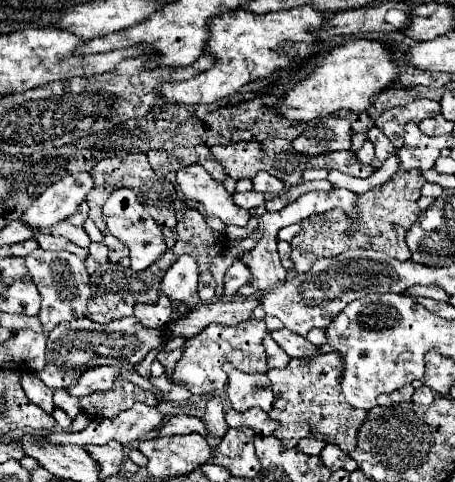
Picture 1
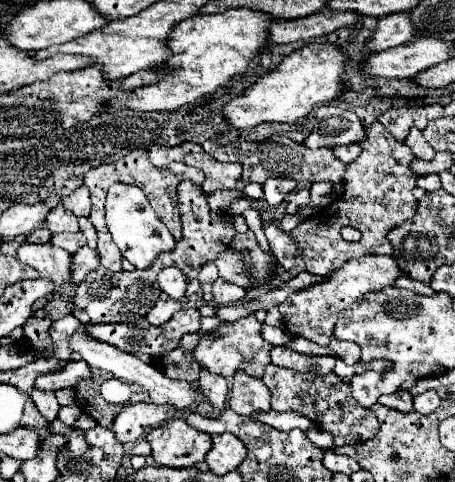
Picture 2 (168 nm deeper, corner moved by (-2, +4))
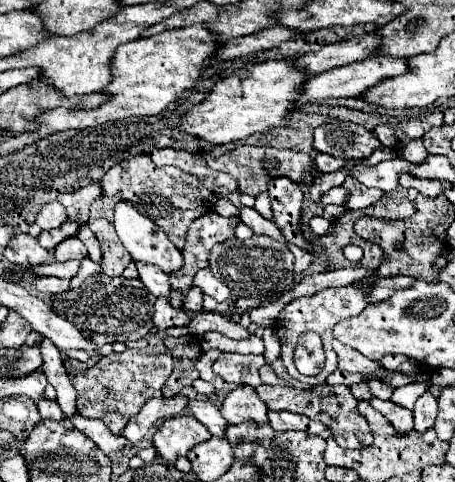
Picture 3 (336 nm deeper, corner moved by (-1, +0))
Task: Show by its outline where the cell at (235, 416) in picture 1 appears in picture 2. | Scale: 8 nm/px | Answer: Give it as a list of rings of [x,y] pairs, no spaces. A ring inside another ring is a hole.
[[[267,411],[267,413],[255,413],[255,419],[259,419],[261,423],[273,427],[273,429],[281,429],[281,431],[291,431],[295,427],[299,427],[301,431],[309,431],[313,427],[313,421],[309,421],[305,415],[297,413],[297,411],[287,411],[287,413],[277,413],[277,411]]]

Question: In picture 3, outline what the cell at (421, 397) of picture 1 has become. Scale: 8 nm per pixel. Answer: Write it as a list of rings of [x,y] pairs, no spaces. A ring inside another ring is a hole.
[[[424,393],[416,405],[414,405],[414,421],[416,421],[416,431],[426,431],[428,427],[434,425],[438,415],[438,399],[432,393]]]

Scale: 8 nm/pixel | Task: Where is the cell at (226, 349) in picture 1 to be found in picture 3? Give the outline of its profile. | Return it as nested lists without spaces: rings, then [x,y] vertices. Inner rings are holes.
[[[222,353],[214,361],[214,373],[228,383],[236,385],[260,385],[258,369],[264,365],[264,355],[232,355]]]

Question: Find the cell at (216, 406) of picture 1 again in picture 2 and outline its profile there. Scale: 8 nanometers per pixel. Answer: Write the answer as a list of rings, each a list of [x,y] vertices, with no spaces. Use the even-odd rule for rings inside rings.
[[[201,369],[199,387],[201,387],[201,393],[209,399],[209,403],[213,405],[215,411],[225,409],[225,397],[227,397],[227,381],[225,381],[225,377],[219,377],[219,375],[209,373],[207,369]]]

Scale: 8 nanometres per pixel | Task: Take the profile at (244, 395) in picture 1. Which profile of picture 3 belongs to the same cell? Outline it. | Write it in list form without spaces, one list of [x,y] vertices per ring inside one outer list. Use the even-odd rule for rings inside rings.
[[[240,385],[230,391],[220,411],[230,425],[238,425],[244,421],[256,421],[260,425],[268,423],[268,407],[250,385]]]

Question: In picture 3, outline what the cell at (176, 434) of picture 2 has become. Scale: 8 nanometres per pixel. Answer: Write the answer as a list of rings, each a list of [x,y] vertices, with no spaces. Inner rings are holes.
[[[180,415],[166,419],[154,433],[152,443],[162,461],[174,465],[178,457],[186,457],[192,447],[204,443],[210,437],[212,435],[208,433],[208,429],[204,429],[204,425],[200,425],[200,421],[190,415]]]

